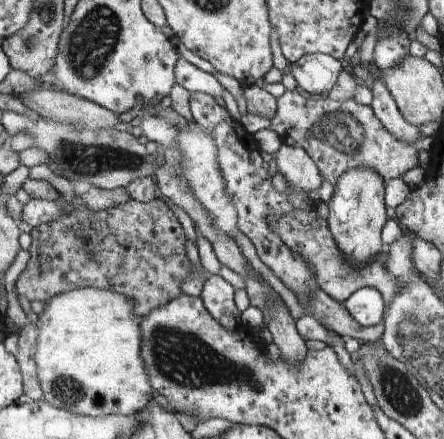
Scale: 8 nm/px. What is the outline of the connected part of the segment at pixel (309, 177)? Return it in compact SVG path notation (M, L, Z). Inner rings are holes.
M283 143L274 158L279 174L286 180L290 189L310 194L311 191L321 188L324 175L309 152L301 147Z

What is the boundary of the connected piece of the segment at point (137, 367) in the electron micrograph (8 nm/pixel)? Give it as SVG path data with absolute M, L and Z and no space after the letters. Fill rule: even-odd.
M91 287L74 288L54 296L38 315L35 366L40 389L53 408L78 415L136 415L155 396L141 358L141 320L133 312L134 302L125 295Z

